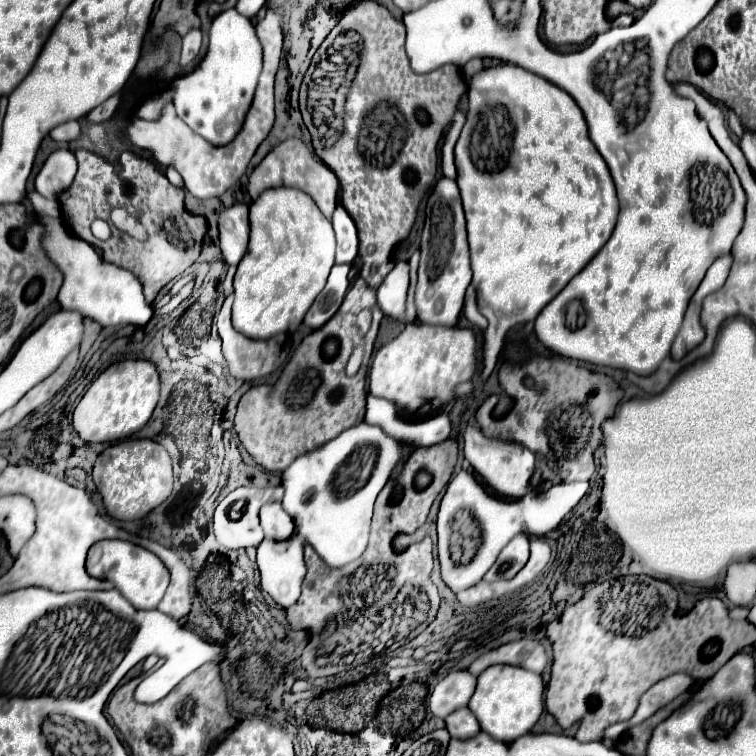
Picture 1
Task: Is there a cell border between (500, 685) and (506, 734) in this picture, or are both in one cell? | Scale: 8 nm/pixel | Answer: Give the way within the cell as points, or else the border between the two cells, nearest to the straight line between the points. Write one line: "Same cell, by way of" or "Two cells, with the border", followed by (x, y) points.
Same cell, by way of (503, 709)

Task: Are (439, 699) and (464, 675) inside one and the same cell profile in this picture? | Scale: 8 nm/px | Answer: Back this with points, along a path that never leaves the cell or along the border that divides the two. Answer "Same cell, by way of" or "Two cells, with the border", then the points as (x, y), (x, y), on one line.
Same cell, by way of (439, 692)

